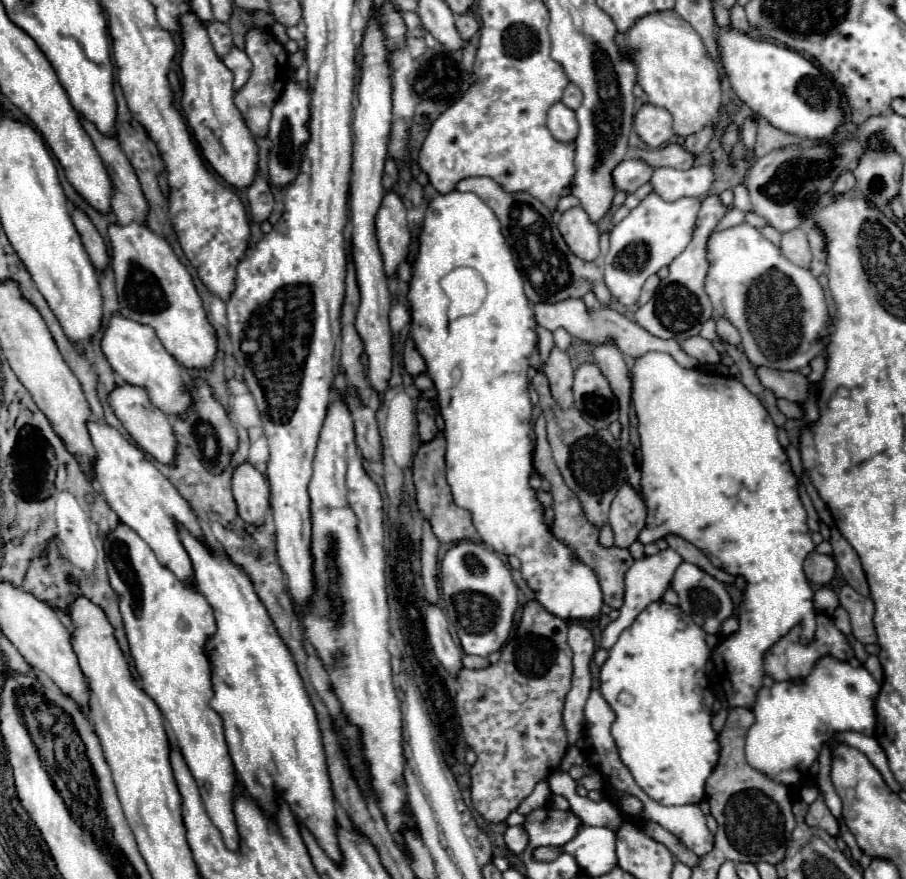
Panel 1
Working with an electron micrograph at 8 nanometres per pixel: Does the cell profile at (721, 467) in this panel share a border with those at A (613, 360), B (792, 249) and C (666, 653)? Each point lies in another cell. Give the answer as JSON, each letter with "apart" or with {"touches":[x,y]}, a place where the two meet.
{"A":{"touches":[630,384]},"B":"apart","C":{"touches":[714,648]}}

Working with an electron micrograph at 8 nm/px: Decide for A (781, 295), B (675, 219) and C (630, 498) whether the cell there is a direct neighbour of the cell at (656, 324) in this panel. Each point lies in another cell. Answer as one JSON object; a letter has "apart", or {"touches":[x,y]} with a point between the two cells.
{"A":{"touches":[706,272]},"B":{"touches":[690,234]},"C":"apart"}

